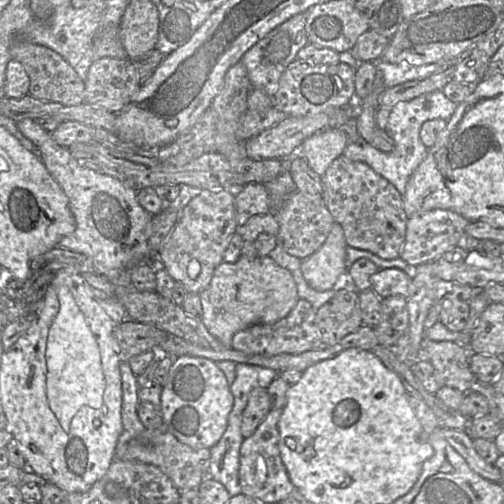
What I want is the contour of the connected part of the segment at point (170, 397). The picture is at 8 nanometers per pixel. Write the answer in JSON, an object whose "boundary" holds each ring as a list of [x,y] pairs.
{"boundary":[[[180,356],[174,359],[161,392],[161,416],[170,433],[193,449],[211,448],[221,438],[234,404],[223,371],[211,359]]]}

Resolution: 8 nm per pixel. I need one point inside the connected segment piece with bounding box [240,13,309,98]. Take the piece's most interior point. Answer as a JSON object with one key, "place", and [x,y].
{"place":[265,62]}

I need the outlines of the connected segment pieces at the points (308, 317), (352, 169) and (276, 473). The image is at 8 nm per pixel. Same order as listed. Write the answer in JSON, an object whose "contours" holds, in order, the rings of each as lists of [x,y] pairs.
{"contours":[[[[298,299],[289,314],[273,324],[254,324],[234,334],[232,348],[248,355],[297,355],[322,347],[321,332],[316,324],[316,311],[304,299]]],[[[341,155],[332,161],[321,176],[321,184],[322,199],[333,217],[334,223],[342,227],[348,247],[370,251],[382,259],[390,260],[400,256],[408,217],[402,203],[403,196],[389,181],[373,171],[367,164],[351,161]]],[[[272,408],[254,433],[244,438],[240,448],[239,484],[242,493],[266,503],[280,503],[294,489],[279,450],[278,422],[282,408]]]]}

